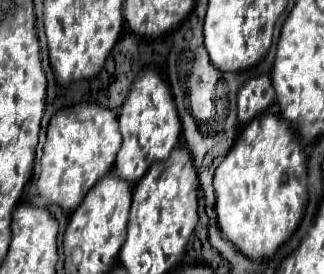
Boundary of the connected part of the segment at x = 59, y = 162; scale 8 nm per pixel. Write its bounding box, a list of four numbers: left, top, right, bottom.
[38,104,122,212]

